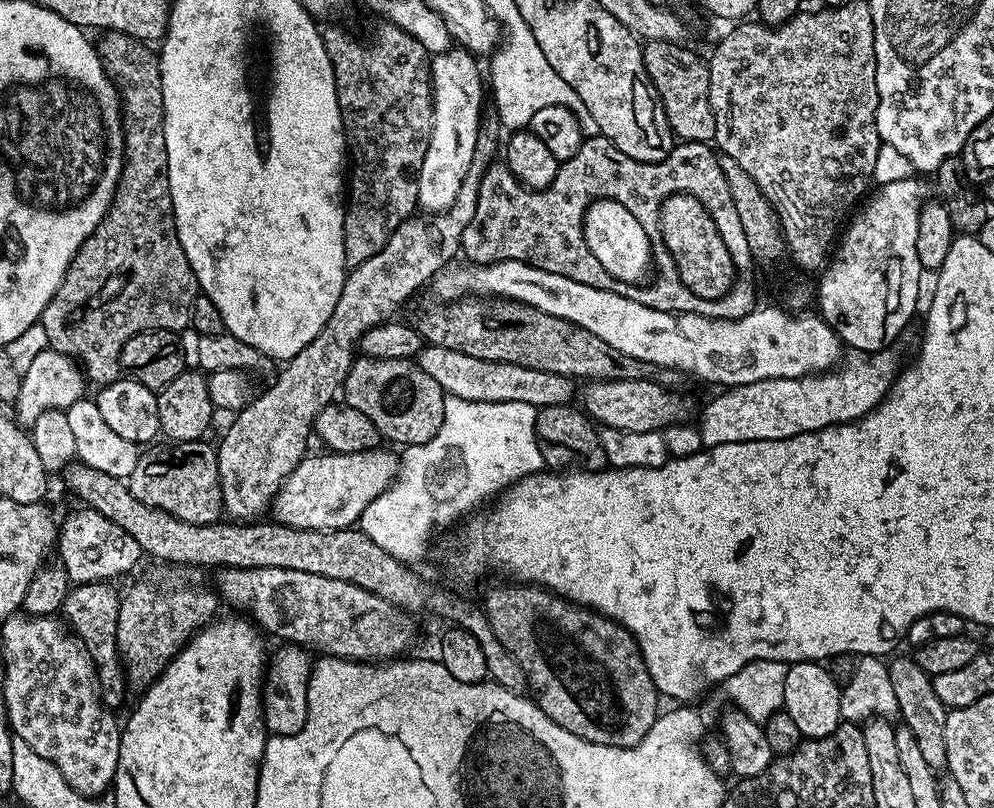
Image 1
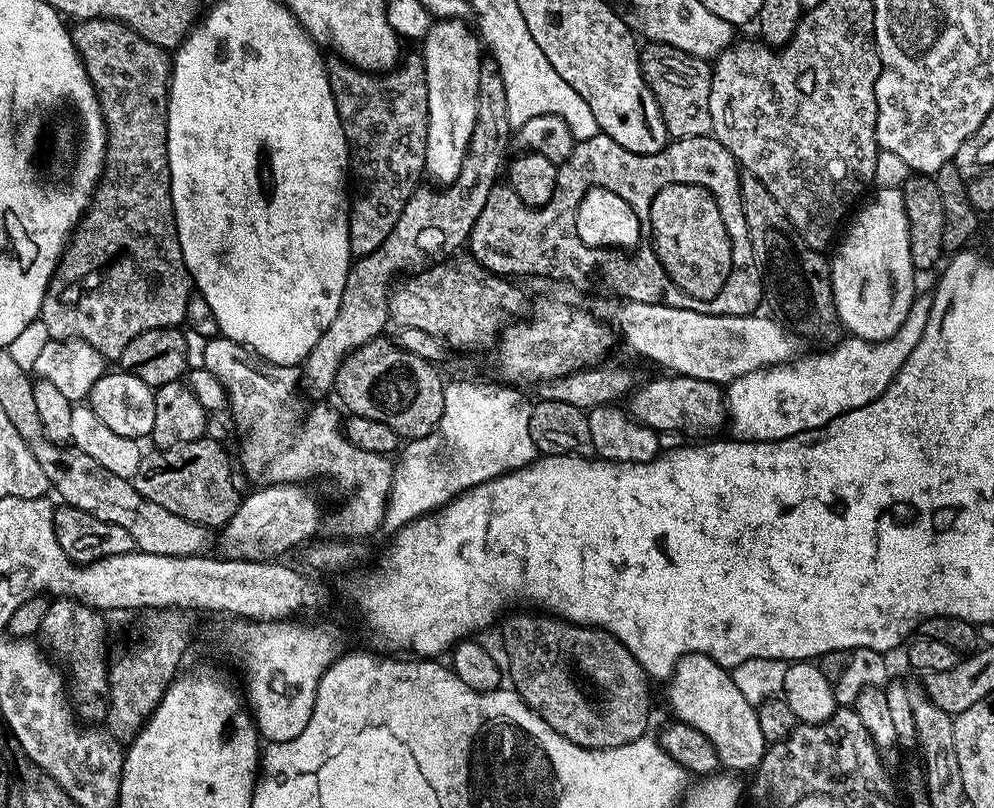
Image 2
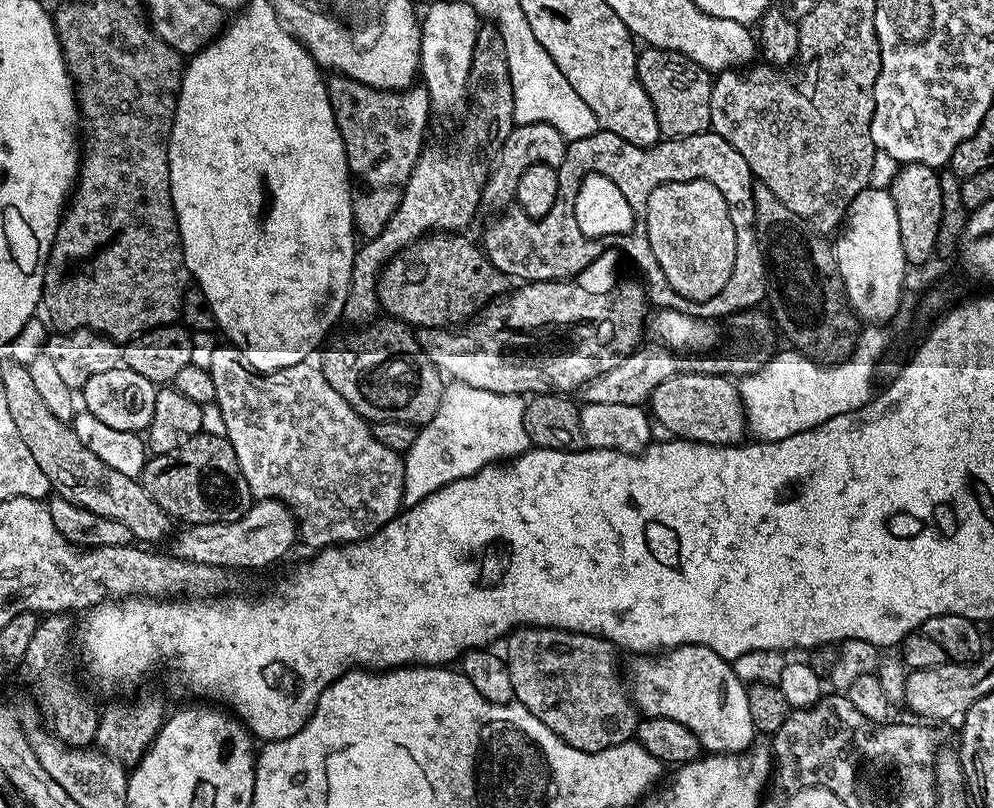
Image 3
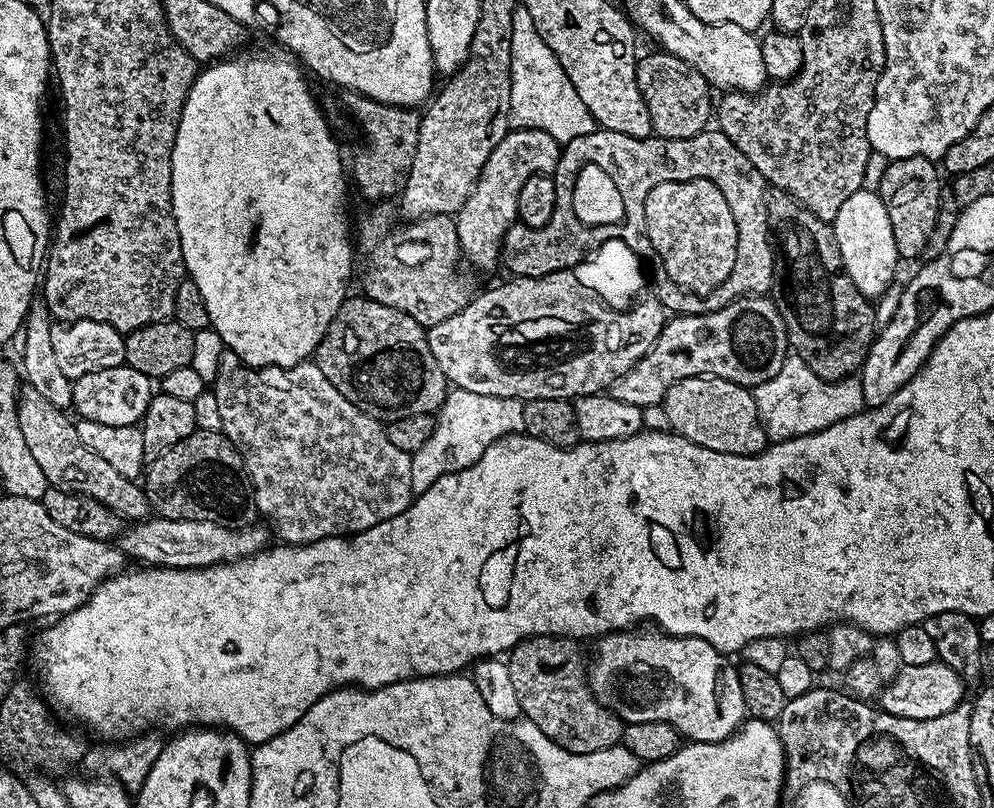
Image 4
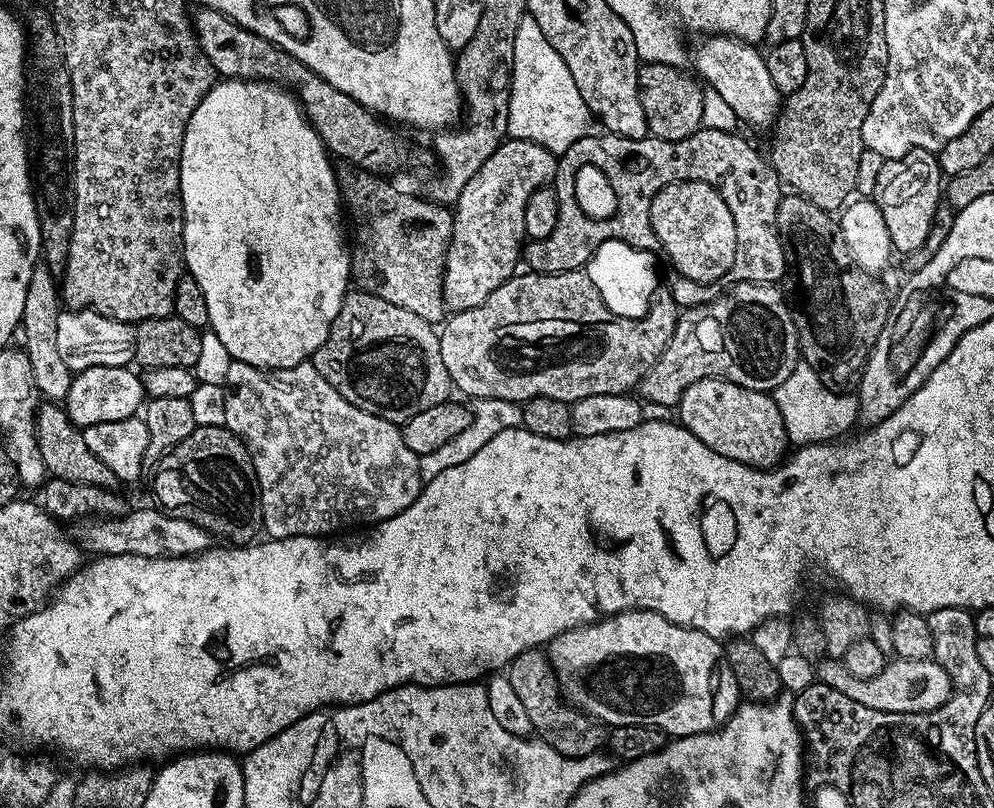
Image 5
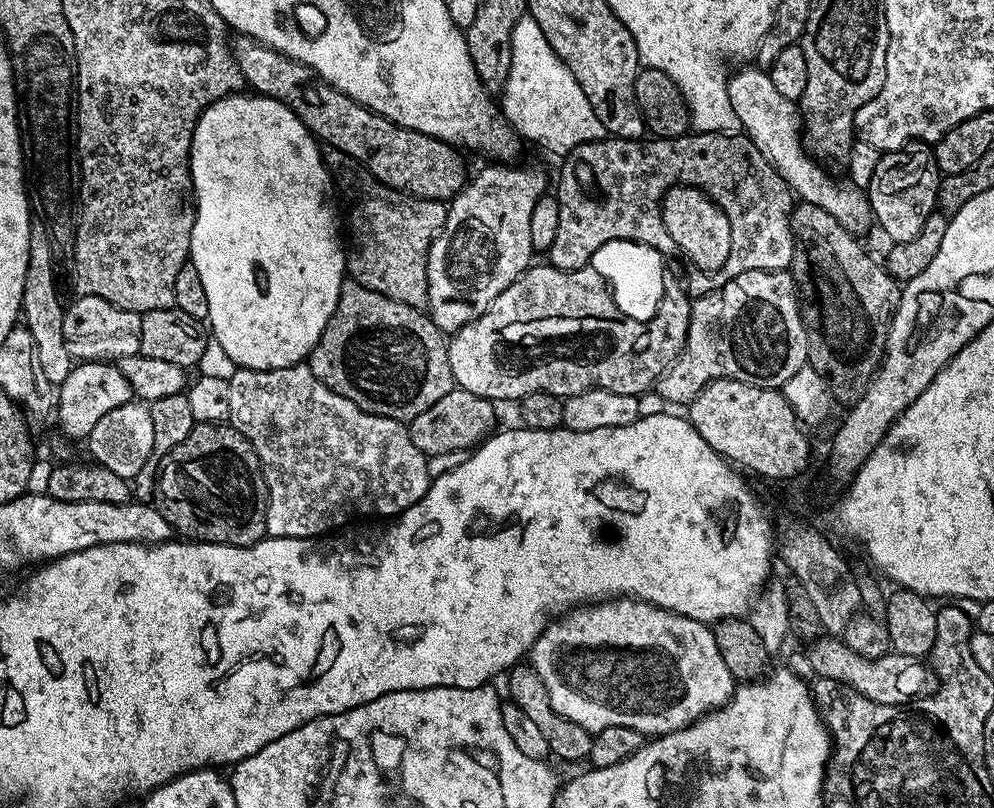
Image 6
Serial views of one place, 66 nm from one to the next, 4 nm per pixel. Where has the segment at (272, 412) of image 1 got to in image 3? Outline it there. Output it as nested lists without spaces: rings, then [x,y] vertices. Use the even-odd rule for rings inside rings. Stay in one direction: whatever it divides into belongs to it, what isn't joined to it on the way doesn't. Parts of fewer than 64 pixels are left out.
[[[488,26],[481,27],[480,33],[476,36],[476,41],[474,42],[474,58],[472,59],[470,78],[468,79],[468,99],[466,101],[466,109],[467,108],[468,113],[464,116],[464,125],[461,126],[460,133],[456,136],[456,145],[454,145],[449,152],[439,152],[438,149],[432,148],[432,146],[425,147],[424,151],[420,153],[420,157],[414,166],[414,170],[410,174],[410,178],[406,182],[404,193],[398,202],[398,210],[394,210],[394,214],[390,214],[390,222],[386,222],[386,230],[382,230],[382,234],[378,234],[372,240],[364,240],[363,243],[357,247],[354,266],[350,270],[350,286],[348,287],[348,293],[346,294],[346,306],[344,307],[343,315],[345,321],[349,320],[349,322],[352,323],[349,325],[364,326],[377,319],[381,307],[380,299],[376,293],[376,283],[380,277],[380,272],[388,267],[388,261],[391,260],[393,256],[400,255],[405,248],[415,244],[417,240],[421,239],[425,234],[431,233],[433,230],[464,230],[464,227],[475,218],[476,210],[481,209],[482,201],[484,199],[484,187],[488,181],[489,174],[492,172],[492,165],[496,163],[496,156],[500,153],[501,146],[506,142],[506,138],[510,135],[516,124],[516,119],[514,118],[514,86],[510,82],[510,66],[506,62],[506,46],[502,42],[502,34],[500,33],[499,28],[495,26],[489,26],[489,28]]]

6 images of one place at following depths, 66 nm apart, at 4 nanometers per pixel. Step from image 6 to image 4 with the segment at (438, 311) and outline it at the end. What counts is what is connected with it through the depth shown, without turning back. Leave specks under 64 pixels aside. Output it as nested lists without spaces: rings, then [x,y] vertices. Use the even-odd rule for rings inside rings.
[[[516,128],[494,146],[494,154],[486,158],[482,174],[466,202],[460,207],[454,219],[458,230],[458,242],[463,259],[476,268],[488,272],[502,260],[504,235],[518,220],[518,198],[528,180],[536,176],[552,176],[558,166],[561,143],[546,130]]]

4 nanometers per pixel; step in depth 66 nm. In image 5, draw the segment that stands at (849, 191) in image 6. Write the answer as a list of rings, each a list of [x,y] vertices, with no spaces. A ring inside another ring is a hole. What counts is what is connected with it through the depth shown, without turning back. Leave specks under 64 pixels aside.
[[[708,34],[696,44],[696,49],[691,49],[690,60],[696,63],[694,72],[701,81],[708,80],[707,87],[718,93],[722,98],[722,102],[726,102],[730,106],[730,110],[736,112],[737,121],[748,124],[768,124],[771,125],[776,117],[780,115],[782,107],[782,94],[774,86],[774,81],[770,78],[770,70],[766,70],[766,62],[764,61],[764,52],[761,51],[755,43],[740,40],[736,36],[721,36],[719,34]]]

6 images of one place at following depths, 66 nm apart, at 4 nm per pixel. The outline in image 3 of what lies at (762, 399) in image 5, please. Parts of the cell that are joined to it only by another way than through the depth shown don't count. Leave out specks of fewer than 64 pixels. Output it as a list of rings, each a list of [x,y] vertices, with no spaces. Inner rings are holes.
[[[699,370],[666,378],[666,382],[653,390],[651,419],[668,431],[665,433],[681,440],[692,440],[695,444],[737,445],[745,439],[748,420],[744,416],[744,404],[740,401],[740,389],[731,382],[727,375]]]

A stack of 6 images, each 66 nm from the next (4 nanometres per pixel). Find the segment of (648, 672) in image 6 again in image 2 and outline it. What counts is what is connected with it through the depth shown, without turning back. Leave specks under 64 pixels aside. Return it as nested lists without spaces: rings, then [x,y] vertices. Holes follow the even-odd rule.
[[[687,652],[676,663],[676,669],[666,681],[666,687],[668,687],[668,704],[672,707],[673,714],[676,715],[673,717],[681,724],[689,724],[702,730],[702,734],[706,734],[706,738],[710,738],[710,742],[714,742],[714,750],[718,750],[721,765],[725,769],[733,768],[733,770],[728,770],[733,773],[745,772],[748,774],[760,765],[764,757],[766,742],[762,738],[762,729],[758,726],[758,714],[753,704],[744,697],[742,690],[738,690],[733,673],[729,669],[723,668],[706,654]]]

